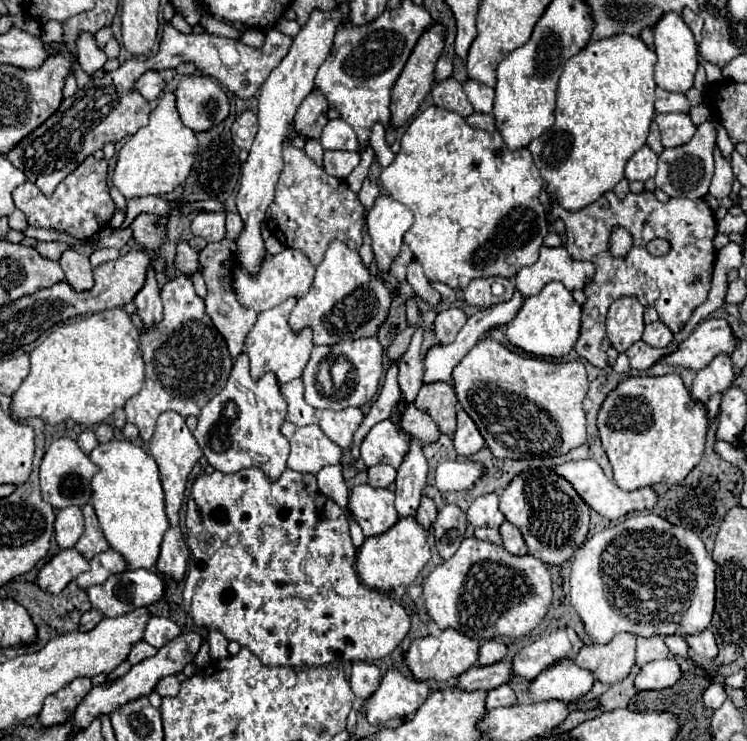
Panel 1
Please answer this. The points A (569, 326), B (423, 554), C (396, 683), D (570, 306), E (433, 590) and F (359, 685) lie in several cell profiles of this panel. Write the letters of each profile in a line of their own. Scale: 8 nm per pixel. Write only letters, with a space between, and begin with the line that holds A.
A D
B
C
E
F

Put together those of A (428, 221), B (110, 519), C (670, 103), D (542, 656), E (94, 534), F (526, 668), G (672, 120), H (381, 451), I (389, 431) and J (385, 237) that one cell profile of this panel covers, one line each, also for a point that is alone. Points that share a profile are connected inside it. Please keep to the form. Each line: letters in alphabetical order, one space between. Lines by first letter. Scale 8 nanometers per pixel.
A
B
C
D F
E
G
H I
J

